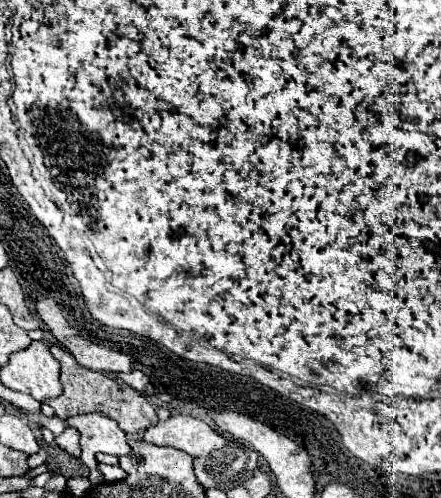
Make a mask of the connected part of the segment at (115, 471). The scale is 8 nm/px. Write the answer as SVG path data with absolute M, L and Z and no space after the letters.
M98 463L98 469L103 474L106 482L115 482L126 477L126 472L124 472L118 465L111 466Z

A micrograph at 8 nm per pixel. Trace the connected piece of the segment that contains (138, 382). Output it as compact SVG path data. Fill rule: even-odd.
M132 370L132 372L128 372L128 374L116 374L116 378L120 378L122 382L126 382L130 388L134 388L134 390L138 390L138 392L144 392L144 388L146 388L146 384L150 382L148 380L148 376L146 374L142 374L140 370Z

